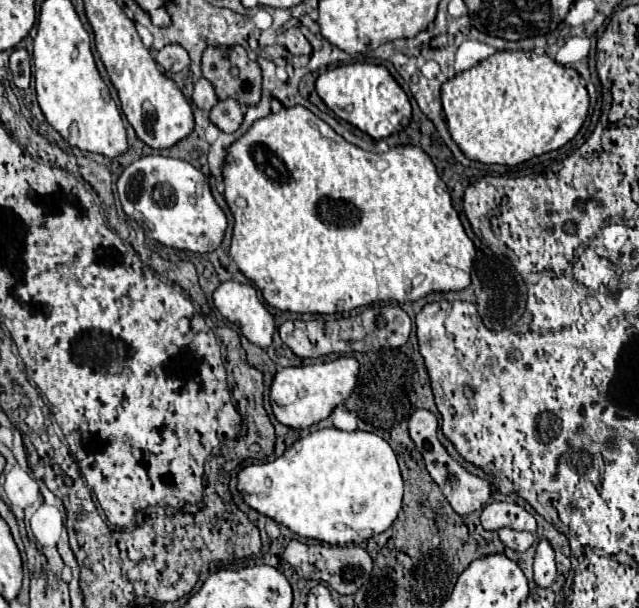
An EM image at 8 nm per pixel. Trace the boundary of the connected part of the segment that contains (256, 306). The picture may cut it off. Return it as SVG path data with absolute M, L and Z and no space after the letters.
M223 281L213 291L213 305L225 319L235 323L251 343L261 349L267 349L271 345L275 331L273 315L257 299L253 285Z

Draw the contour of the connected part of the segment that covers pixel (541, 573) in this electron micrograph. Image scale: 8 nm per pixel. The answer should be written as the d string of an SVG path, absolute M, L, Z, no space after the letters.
M541 539L535 553L535 565L533 565L533 577L539 587L551 587L555 583L555 553L547 539Z

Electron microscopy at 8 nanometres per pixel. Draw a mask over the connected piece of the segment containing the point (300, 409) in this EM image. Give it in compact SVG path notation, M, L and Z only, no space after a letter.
M339 357L335 361L279 369L273 375L273 383L269 387L269 401L275 419L293 429L305 429L323 421L339 403L351 395L357 383L357 371L359 363L353 357Z

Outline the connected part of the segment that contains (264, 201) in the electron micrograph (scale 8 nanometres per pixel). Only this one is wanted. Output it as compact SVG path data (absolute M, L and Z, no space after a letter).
M295 105L283 107L279 113L269 115L269 129L273 129L273 139L269 139L269 165L267 165L267 117L257 119L229 149L223 163L223 195L233 211L235 227L231 241L231 257L239 271L249 277L263 293L265 301L279 311L295 311L295 313L337 313L351 311L355 307L363 307L369 303L405 303L417 301L433 291L459 291L471 283L471 267L475 259L475 245L467 237L457 211L451 205L451 197L447 193L445 183L435 171L429 155L413 145L399 145L389 149L387 153L369 153L351 143L347 143L341 135L337 135L325 121L313 115L309 109Z

